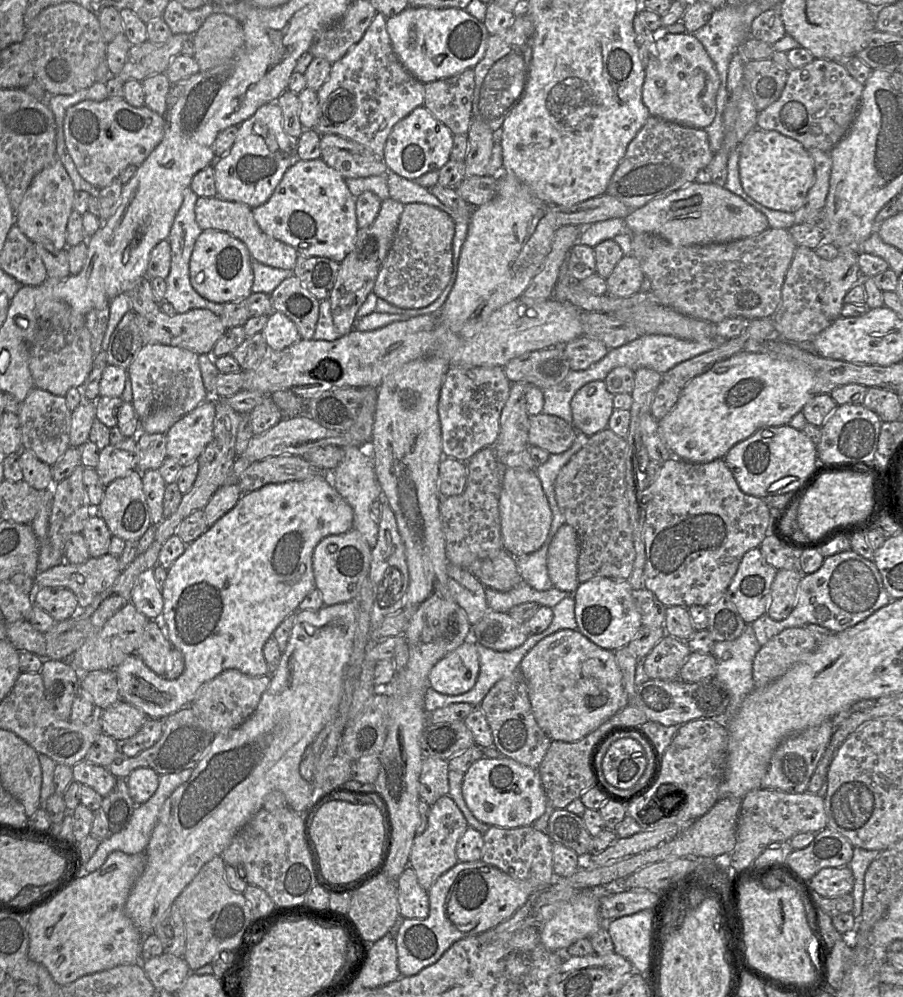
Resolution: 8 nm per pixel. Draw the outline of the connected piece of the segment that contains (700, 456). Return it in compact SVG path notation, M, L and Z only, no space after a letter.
M742 351L715 363L709 371L687 383L672 411L657 421L659 435L671 450L672 457L692 463L723 459L735 444L752 436L759 428L787 425L813 397L814 384L813 371L802 362L775 358L767 353Z

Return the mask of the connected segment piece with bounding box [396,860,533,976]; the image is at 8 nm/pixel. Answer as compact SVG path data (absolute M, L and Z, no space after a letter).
M458 862L428 890L430 911L425 919L405 919L396 936L398 968L402 976L414 976L436 963L458 940L478 936L510 918L527 901L533 887L499 868L485 863Z

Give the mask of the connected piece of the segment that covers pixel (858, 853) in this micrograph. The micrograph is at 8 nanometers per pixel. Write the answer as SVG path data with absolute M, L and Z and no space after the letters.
M854 847L853 849L853 857L848 866L854 876L854 886L852 890L854 907L852 914L857 919L859 919L862 914L866 871L880 853L881 851L879 850L867 850L859 847Z

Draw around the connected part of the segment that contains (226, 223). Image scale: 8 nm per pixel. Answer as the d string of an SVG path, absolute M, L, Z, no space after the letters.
M198 197L195 203L195 218L198 226L205 230L226 232L239 239L247 247L251 259L266 266L292 271L295 267L298 253L296 250L279 240L265 234L256 223L252 208L239 203L215 197Z

